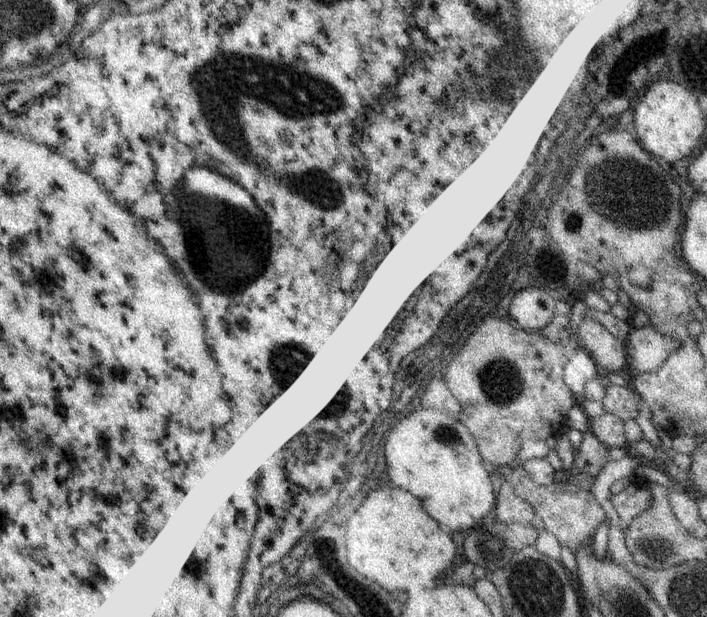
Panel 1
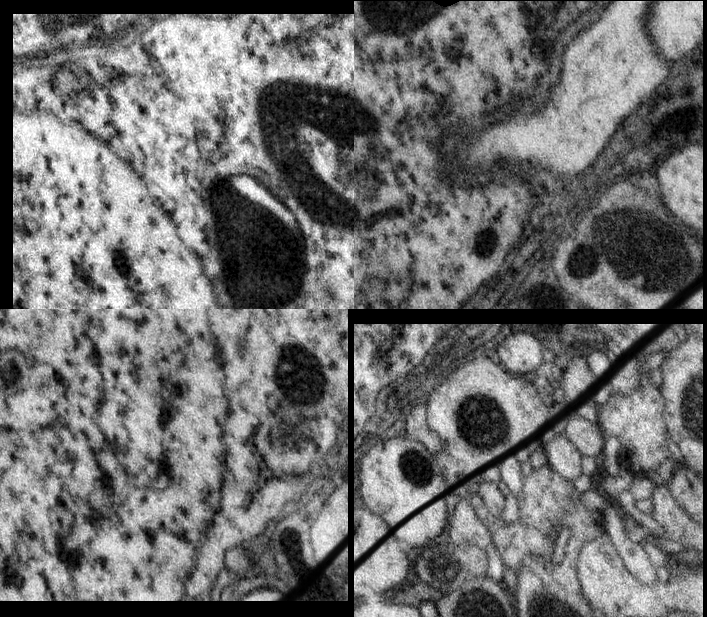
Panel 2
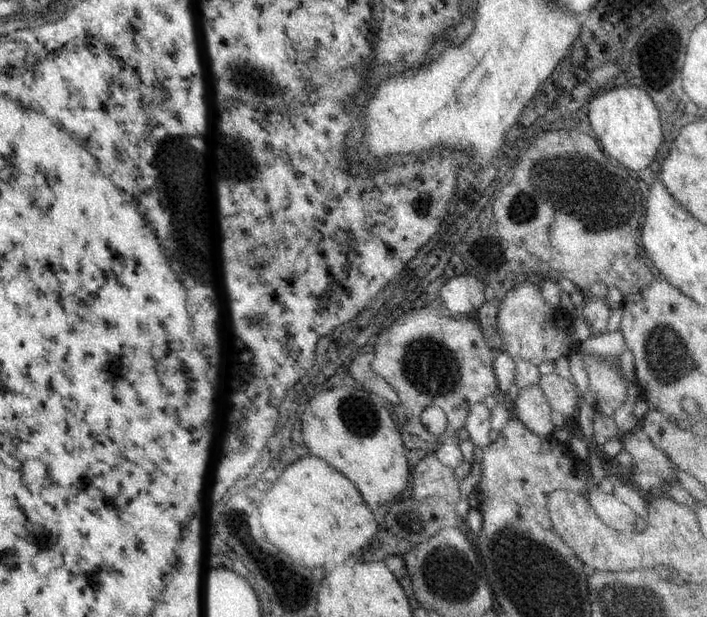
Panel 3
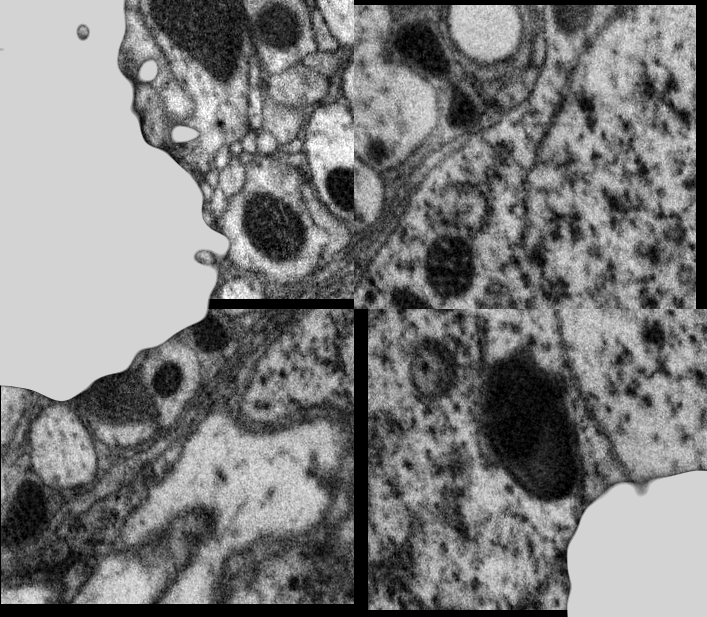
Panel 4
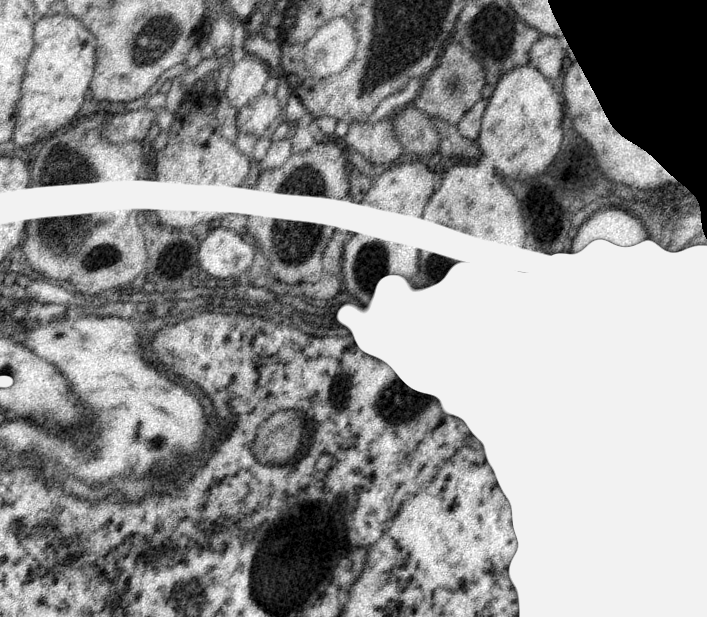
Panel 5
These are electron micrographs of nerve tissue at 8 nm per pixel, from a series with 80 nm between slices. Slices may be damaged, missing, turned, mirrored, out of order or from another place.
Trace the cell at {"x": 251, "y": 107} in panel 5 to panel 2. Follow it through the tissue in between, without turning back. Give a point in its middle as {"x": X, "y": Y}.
{"x": 561, "y": 456}

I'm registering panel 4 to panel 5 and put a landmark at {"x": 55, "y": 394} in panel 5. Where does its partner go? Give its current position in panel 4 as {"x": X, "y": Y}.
{"x": 242, "y": 509}

